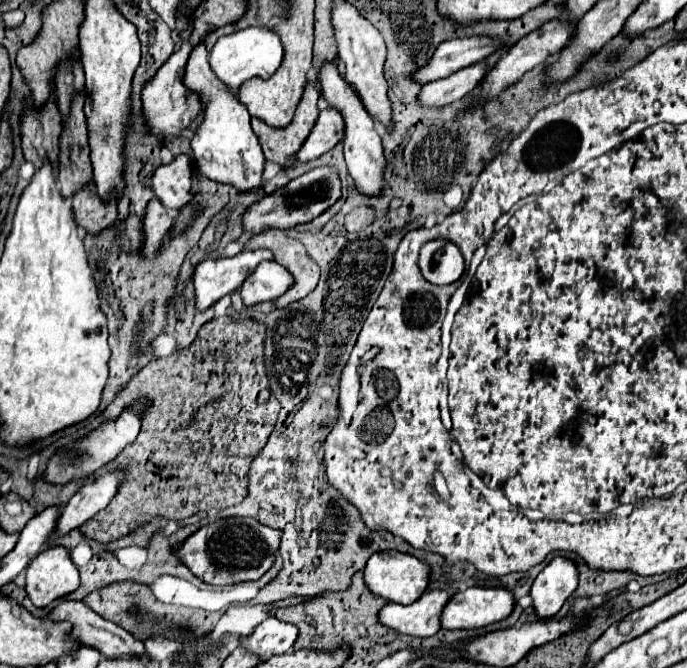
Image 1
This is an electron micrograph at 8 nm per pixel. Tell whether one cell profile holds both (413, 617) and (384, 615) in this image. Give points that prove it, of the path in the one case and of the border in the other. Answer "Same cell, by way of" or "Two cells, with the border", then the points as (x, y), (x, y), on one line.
Same cell, by way of (399, 615)

